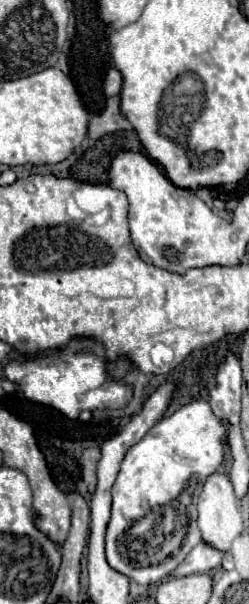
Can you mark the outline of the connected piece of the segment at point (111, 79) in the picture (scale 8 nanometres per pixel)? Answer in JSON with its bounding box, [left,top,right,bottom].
[104,67,120,97]

